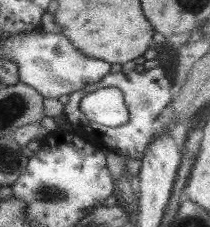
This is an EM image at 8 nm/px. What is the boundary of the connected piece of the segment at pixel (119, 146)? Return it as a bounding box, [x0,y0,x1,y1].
[63,66,173,159]

